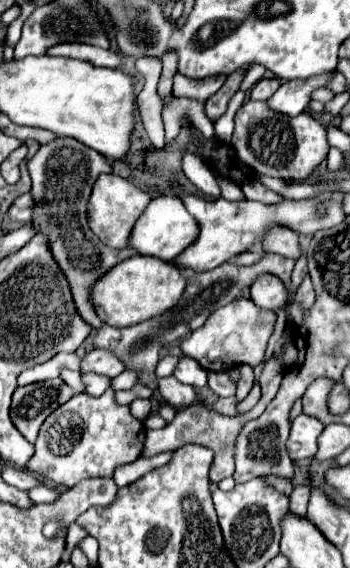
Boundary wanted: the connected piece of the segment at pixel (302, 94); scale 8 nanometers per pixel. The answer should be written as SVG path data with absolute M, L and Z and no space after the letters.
M324 72L306 80L290 80L284 82L278 92L268 100L268 106L280 114L296 116L308 108L308 102L312 100L312 92L318 88L326 88L326 84L332 80L334 72Z

